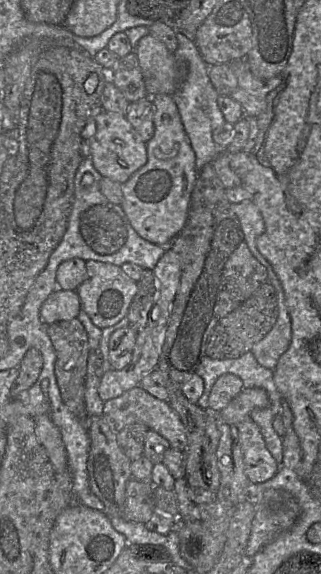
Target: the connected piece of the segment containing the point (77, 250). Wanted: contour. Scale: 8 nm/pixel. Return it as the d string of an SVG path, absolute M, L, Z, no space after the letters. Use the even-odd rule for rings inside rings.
M91 157L82 158L74 180L74 200L64 236L50 255L44 270L57 273L58 266L66 260L81 258L84 261L96 260L121 266L126 262L134 263L144 269L153 270L165 247L143 239L130 224L120 204L112 204L100 191L99 182L103 176L95 168ZM85 173L93 176L93 183L84 186L81 181Z

